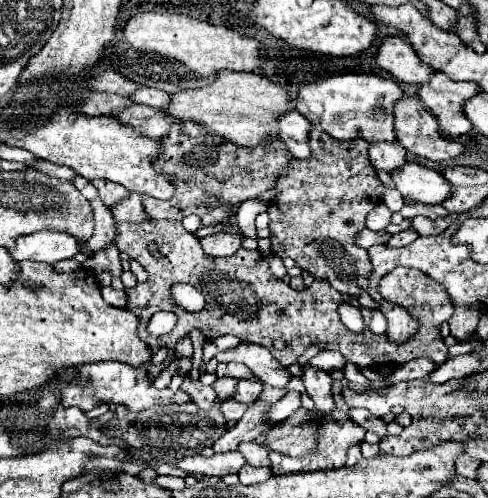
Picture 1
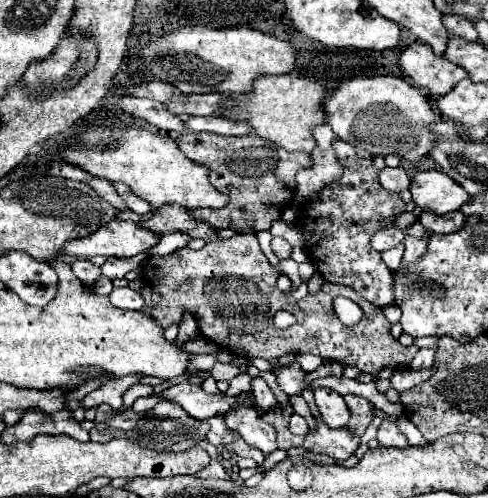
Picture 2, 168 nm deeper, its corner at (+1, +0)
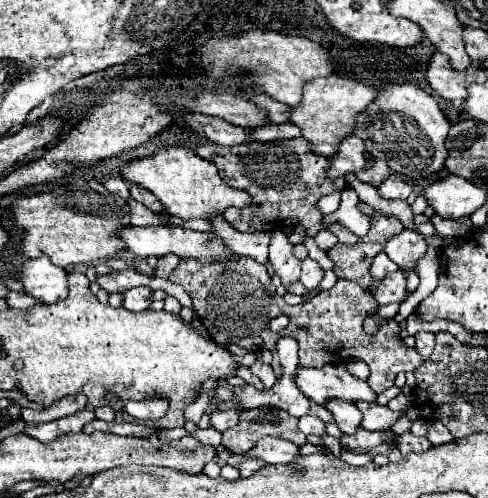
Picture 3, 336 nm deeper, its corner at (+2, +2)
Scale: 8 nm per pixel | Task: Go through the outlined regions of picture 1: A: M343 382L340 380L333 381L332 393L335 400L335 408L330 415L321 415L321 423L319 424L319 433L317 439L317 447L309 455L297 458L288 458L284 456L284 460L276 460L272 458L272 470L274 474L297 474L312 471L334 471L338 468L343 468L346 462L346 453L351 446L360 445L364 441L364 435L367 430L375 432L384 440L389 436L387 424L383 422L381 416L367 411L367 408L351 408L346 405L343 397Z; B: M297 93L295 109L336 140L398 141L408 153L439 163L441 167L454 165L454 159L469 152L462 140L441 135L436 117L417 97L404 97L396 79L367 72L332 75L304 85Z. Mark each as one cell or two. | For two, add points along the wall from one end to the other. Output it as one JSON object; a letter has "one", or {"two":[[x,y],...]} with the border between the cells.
{"A":{"two":[[349,409],[349,417],[366,431]]},"B":{"two":[[403,96],[394,105],[393,109],[394,131],[397,140]]}}

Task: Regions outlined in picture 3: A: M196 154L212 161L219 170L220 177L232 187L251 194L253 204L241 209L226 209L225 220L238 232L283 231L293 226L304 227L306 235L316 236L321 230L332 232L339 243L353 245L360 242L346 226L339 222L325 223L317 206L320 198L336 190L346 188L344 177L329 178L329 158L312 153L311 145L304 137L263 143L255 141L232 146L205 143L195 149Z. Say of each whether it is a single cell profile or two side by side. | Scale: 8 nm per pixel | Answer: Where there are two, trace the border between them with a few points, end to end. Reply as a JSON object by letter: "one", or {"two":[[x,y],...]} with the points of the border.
{"A":"one"}

